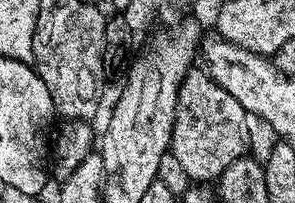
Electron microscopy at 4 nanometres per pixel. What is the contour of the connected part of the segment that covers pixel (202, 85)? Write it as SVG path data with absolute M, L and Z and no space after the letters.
M189 69L180 84L169 144L171 159L176 160L192 182L206 184L208 180L219 179L226 166L245 155L249 149L247 116L242 104L218 86L205 69Z

